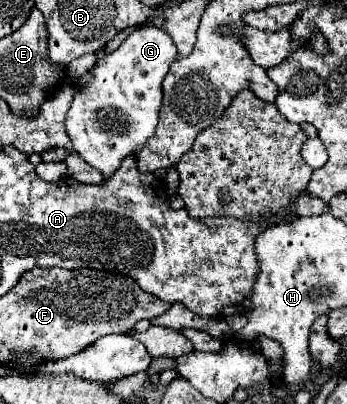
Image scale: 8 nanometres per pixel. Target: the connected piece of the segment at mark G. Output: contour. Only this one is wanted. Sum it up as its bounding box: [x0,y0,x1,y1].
[65,26,177,178]

